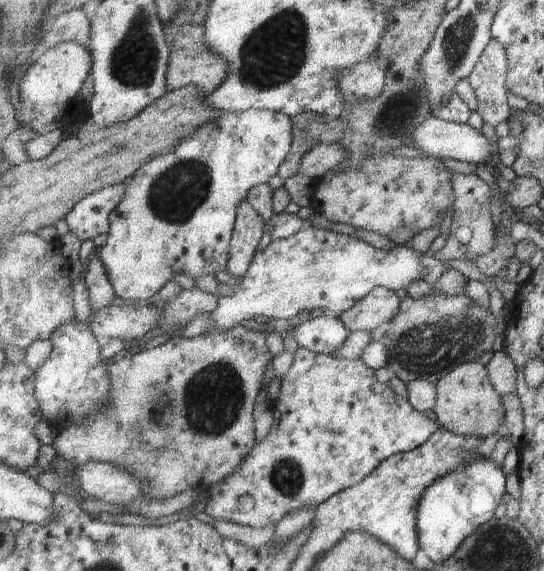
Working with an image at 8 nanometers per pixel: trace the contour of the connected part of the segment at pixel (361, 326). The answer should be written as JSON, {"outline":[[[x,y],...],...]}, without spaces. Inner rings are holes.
{"outline":[[[378,287],[367,297],[360,299],[357,305],[344,311],[340,320],[351,332],[370,331],[391,322],[400,312],[401,301],[393,290]]]}

